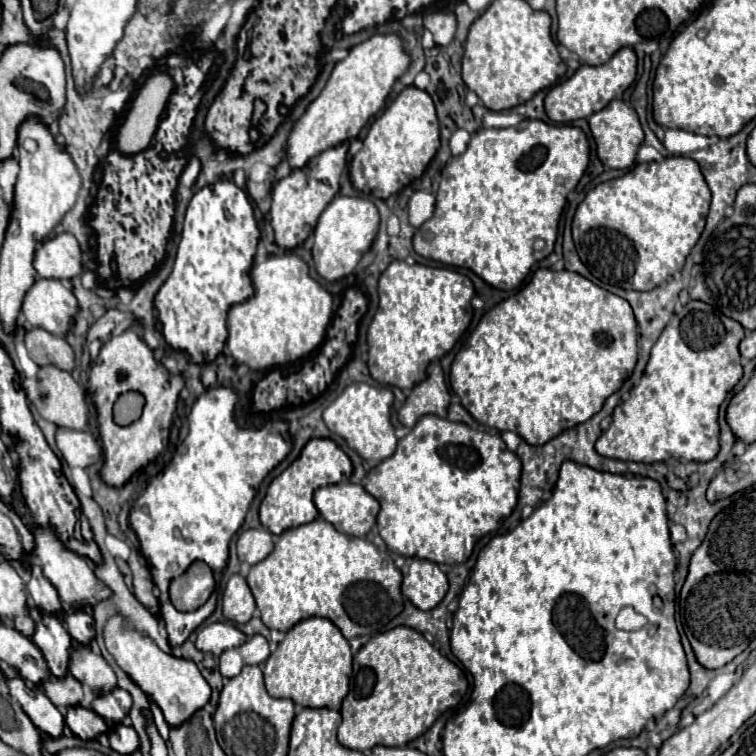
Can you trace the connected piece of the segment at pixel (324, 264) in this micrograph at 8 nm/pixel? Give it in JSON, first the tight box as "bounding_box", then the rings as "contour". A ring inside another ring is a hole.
{"bounding_box":[312,195,380,281],"contour":[[[336,195],[320,215],[318,225],[314,229],[312,257],[318,275],[330,281],[350,275],[358,265],[358,261],[362,259],[362,255],[372,247],[372,241],[376,239],[378,233],[378,223],[380,223],[380,215],[370,199]]]}

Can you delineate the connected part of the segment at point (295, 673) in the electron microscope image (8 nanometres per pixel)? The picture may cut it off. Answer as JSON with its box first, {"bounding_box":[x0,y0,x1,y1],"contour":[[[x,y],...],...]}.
{"bounding_box":[264,617,352,709],"contour":[[[310,617],[294,625],[264,665],[266,689],[272,697],[286,697],[302,707],[340,709],[350,687],[352,651],[340,629],[324,617]]]}

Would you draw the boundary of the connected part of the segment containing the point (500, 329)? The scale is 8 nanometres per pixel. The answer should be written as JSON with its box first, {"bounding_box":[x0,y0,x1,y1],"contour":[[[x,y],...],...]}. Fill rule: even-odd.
{"bounding_box":[450,269,638,445],"contour":[[[538,269],[532,275],[532,281],[528,281],[528,285],[524,285],[516,295],[512,295],[512,297],[504,299],[502,303],[498,303],[496,307],[492,307],[480,319],[476,329],[468,335],[464,347],[454,357],[454,363],[452,363],[452,369],[450,369],[450,387],[460,397],[462,405],[470,411],[470,415],[476,421],[480,421],[482,425],[498,429],[498,431],[514,431],[530,445],[544,445],[550,439],[554,439],[556,435],[560,435],[562,431],[572,429],[578,423],[588,421],[592,415],[596,415],[602,409],[604,401],[622,387],[626,377],[632,375],[632,371],[636,367],[636,361],[638,361],[638,345],[636,345],[638,337],[636,335],[638,335],[636,317],[634,317],[632,307],[630,307],[630,303],[626,299],[622,299],[622,297],[594,285],[592,281],[588,281],[586,277],[582,277],[578,273],[572,273],[572,271],[566,271],[566,269],[564,271]]]}

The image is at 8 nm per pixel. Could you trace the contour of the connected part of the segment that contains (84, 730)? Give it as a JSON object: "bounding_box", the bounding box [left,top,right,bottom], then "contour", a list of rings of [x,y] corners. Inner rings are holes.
{"bounding_box":[64,705,108,739],"contour":[[[74,705],[66,709],[64,721],[68,725],[68,729],[78,735],[80,739],[96,739],[100,733],[108,731],[106,721],[94,713],[92,709],[86,709],[82,705]]]}

